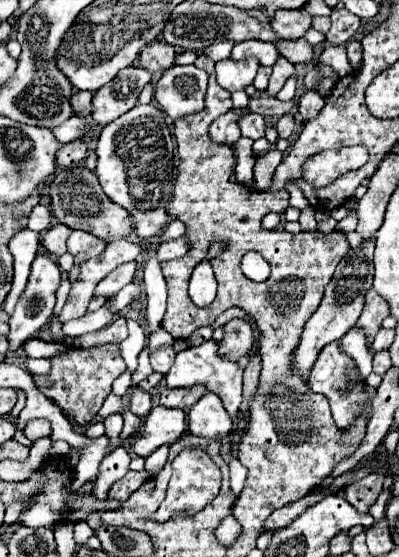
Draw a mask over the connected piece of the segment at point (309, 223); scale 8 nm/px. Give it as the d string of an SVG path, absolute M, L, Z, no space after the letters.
M310 205L300 211L300 219L298 219L298 221L300 221L300 225L302 225L302 231L310 231L310 233L316 231L314 213L316 213L316 211L314 211L314 207L310 207Z

